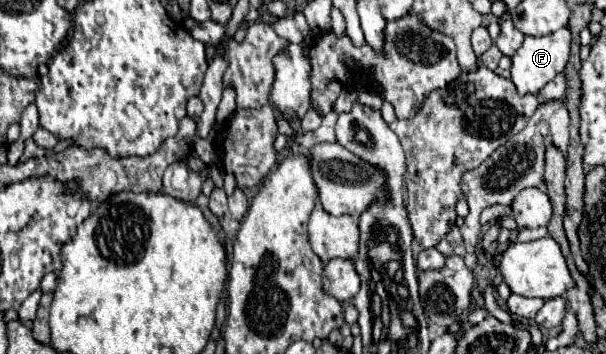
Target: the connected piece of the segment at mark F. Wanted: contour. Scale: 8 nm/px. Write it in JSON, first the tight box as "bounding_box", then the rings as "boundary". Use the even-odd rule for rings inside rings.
{"bounding_box":[511,28,571,96],"boundary":[[[561,28],[553,34],[533,38],[525,36],[521,48],[513,54],[513,64],[511,64],[511,82],[515,84],[517,92],[521,96],[525,94],[537,94],[547,82],[551,82],[557,74],[565,70],[565,64],[569,60],[569,44],[571,44],[571,34],[567,28]]]}

